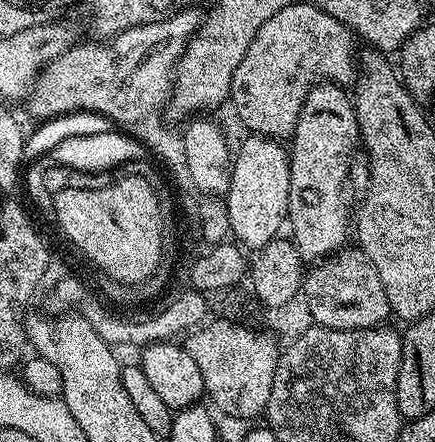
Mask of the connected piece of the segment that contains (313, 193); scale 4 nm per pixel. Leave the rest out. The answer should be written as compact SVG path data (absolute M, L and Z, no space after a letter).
M330 82L316 84L309 90L297 118L295 133L289 138L289 206L287 220L291 224L290 239L294 240L299 257L304 262L322 262L335 255L348 243L353 228L353 212L347 209L351 160L357 155L361 144L359 123L355 117L355 106L350 95L342 87Z

